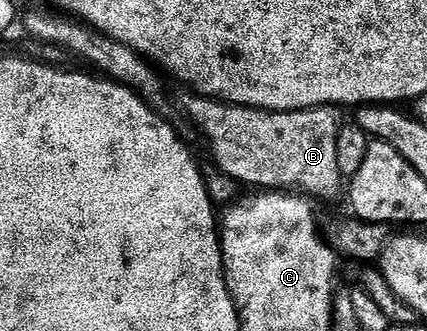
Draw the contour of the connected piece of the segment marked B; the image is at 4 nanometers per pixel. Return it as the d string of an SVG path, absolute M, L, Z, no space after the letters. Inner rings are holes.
M190 96L186 102L186 114L194 121L194 126L206 137L210 145L213 165L228 176L235 178L246 188L259 191L280 190L301 192L311 199L334 198L343 193L344 179L336 164L336 140L340 129L339 111L328 106L313 106L310 110L253 110L250 106L233 106L227 102L217 102L214 98Z

